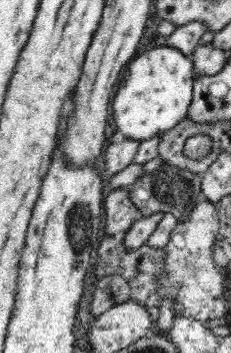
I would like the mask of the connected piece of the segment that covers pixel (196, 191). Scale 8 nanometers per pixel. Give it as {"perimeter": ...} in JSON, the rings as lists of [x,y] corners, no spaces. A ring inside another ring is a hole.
{"perimeter":[[[170,164],[160,165],[154,173],[147,173],[138,178],[129,187],[129,198],[138,208],[143,217],[153,216],[157,212],[171,213],[178,220],[183,222],[195,204],[206,200],[201,189],[202,174],[195,174],[189,170],[181,169]]]}

